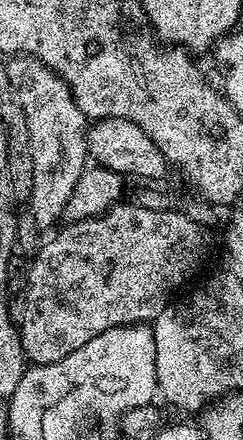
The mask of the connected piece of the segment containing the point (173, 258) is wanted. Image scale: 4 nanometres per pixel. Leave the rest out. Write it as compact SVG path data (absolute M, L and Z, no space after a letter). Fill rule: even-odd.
M121 201L103 215L96 215L93 219L68 221L65 224L65 227L49 243L41 245L40 252L33 257L32 268L28 271L28 288L24 291L24 316L19 316L18 326L22 337L22 349L26 353L29 364L32 365L62 361L62 357L74 353L74 349L82 349L82 345L86 345L90 337L98 337L98 333L106 333L106 329L131 327L134 323L151 324L162 313L162 309L173 302L177 294L175 291L203 265L204 258L208 255L209 232L178 210L155 211L137 206L132 201L129 203Z

